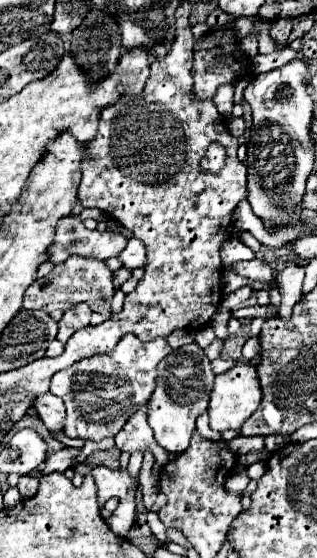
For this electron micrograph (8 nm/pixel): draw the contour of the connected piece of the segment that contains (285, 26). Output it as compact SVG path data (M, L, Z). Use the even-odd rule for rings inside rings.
M278 20L278 22L272 22L270 36L272 36L272 40L276 40L276 44L280 48L286 48L290 30L292 30L292 20Z

